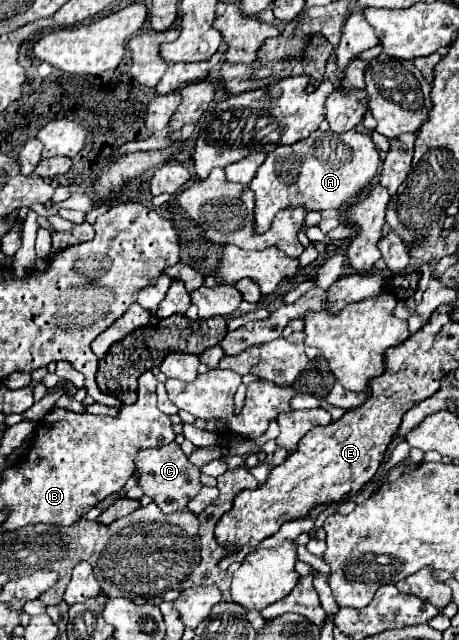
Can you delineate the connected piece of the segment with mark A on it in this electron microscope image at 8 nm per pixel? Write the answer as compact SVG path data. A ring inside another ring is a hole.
M351 129L345 133L333 131L313 131L307 139L293 145L281 145L267 153L265 163L259 167L255 179L251 181L251 191L255 193L255 231L263 233L271 227L277 211L303 205L309 211L339 209L341 205L355 199L373 179L379 167L379 149L375 147L369 133Z

